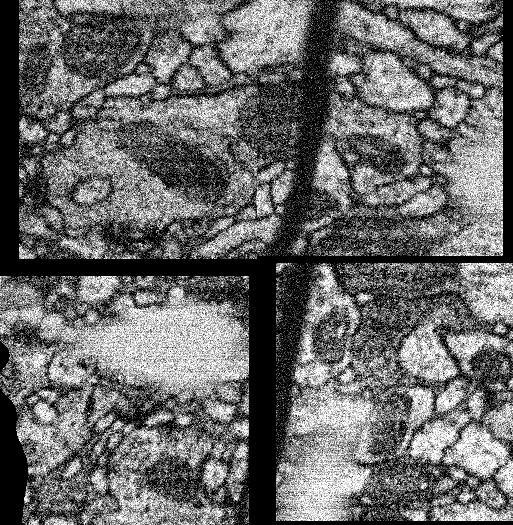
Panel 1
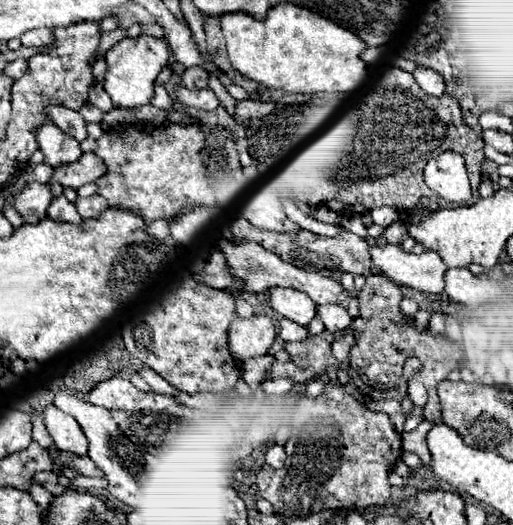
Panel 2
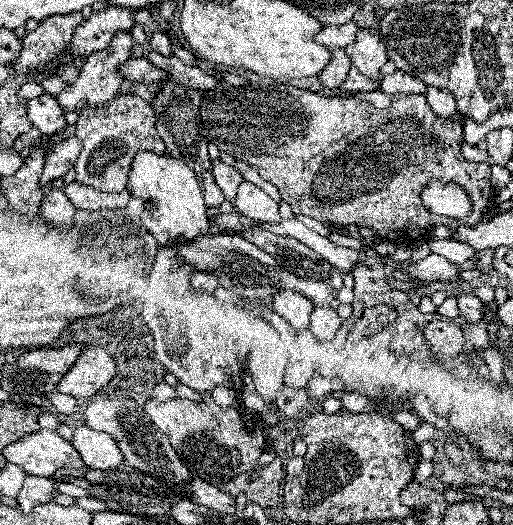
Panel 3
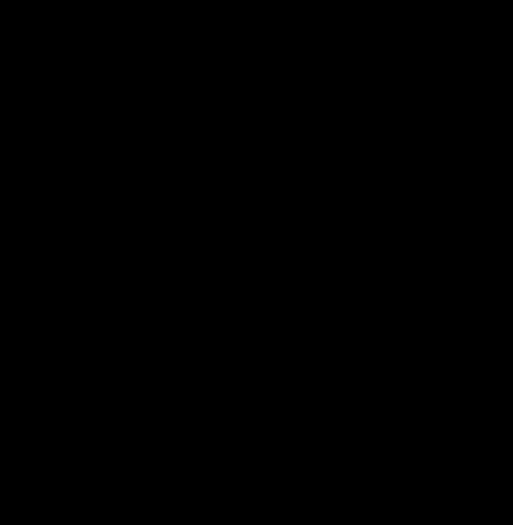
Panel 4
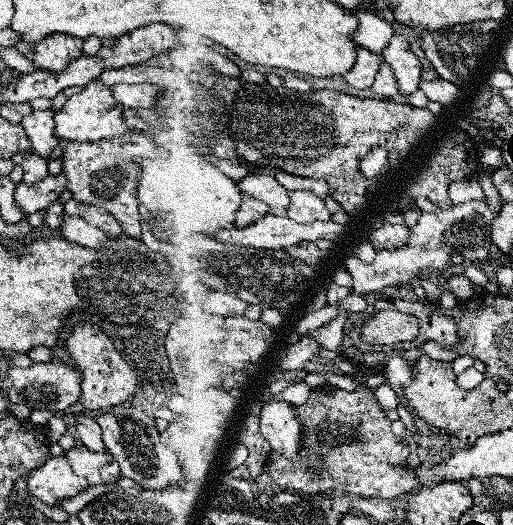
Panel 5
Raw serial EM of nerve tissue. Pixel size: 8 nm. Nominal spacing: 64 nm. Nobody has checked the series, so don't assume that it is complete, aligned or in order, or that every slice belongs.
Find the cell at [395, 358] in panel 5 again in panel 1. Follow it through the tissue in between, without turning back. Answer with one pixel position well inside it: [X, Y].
[107, 419]

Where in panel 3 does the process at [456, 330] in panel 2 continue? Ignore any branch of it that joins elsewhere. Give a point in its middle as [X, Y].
[449, 309]

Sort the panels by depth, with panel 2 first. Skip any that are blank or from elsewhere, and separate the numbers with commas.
2, 3, 1, 5

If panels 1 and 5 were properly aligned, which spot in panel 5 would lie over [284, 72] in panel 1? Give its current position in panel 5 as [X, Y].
[276, 75]

